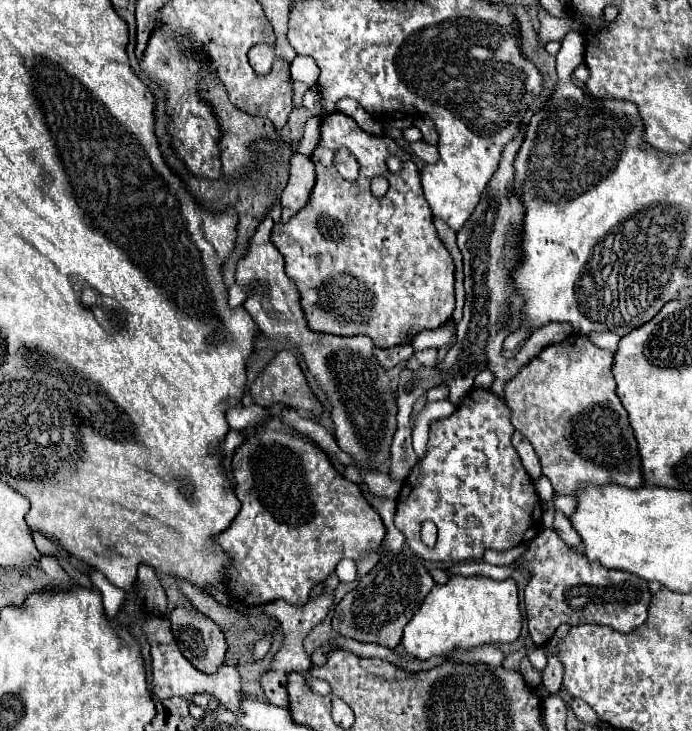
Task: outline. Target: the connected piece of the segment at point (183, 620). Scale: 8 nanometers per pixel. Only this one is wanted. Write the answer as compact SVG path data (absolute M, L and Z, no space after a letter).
M176 607L170 611L168 619L182 655L198 671L214 673L224 663L224 633L210 617L196 609Z

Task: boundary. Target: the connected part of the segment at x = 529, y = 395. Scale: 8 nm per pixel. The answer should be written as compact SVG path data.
M572 335L562 343L544 347L542 353L532 357L530 363L524 365L504 387L504 399L512 411L510 421L514 429L518 429L532 443L542 463L542 475L550 479L556 495L572 495L582 483L616 483L632 489L642 485L636 439L628 427L628 415L616 395L616 383L610 365L610 351L594 347L586 335Z

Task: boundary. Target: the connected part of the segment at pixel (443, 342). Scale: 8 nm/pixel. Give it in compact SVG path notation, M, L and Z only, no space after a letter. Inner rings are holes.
M448 321L444 325L440 325L438 329L430 329L430 331L420 331L414 341L412 341L412 347L416 351L420 349L446 349L446 347L452 347L452 343L456 341L456 323L454 321Z

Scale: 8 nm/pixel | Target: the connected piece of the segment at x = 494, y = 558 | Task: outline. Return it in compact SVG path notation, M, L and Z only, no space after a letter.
M518 545L518 547L512 547L508 551L492 551L490 549L490 551L484 553L484 561L490 563L490 565L504 567L504 565L512 565L518 559L518 555L524 553L524 551L526 551L526 545Z

